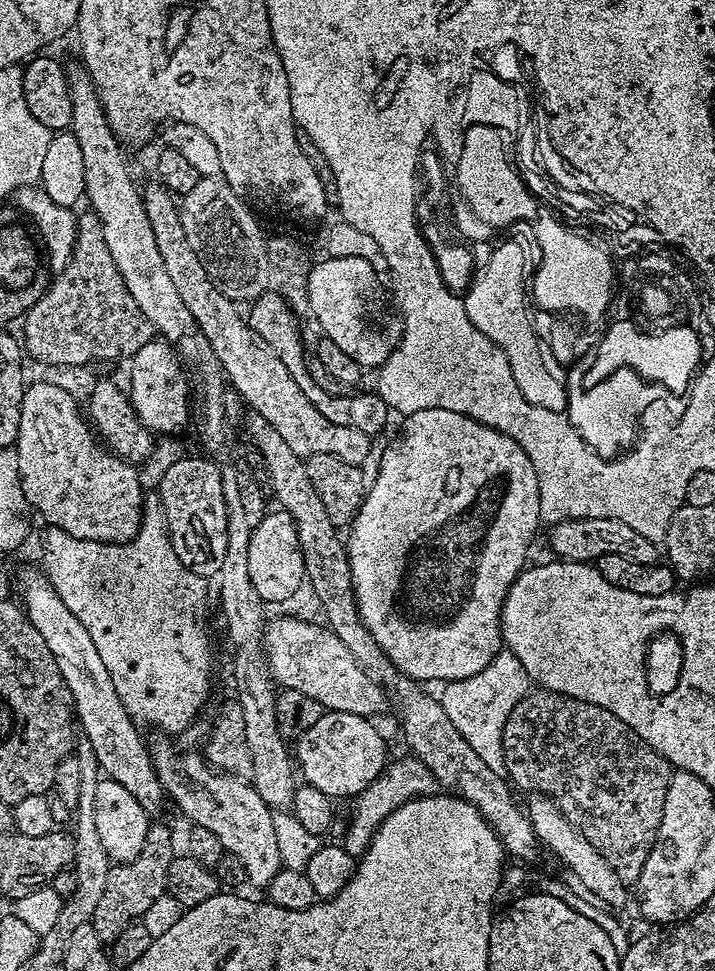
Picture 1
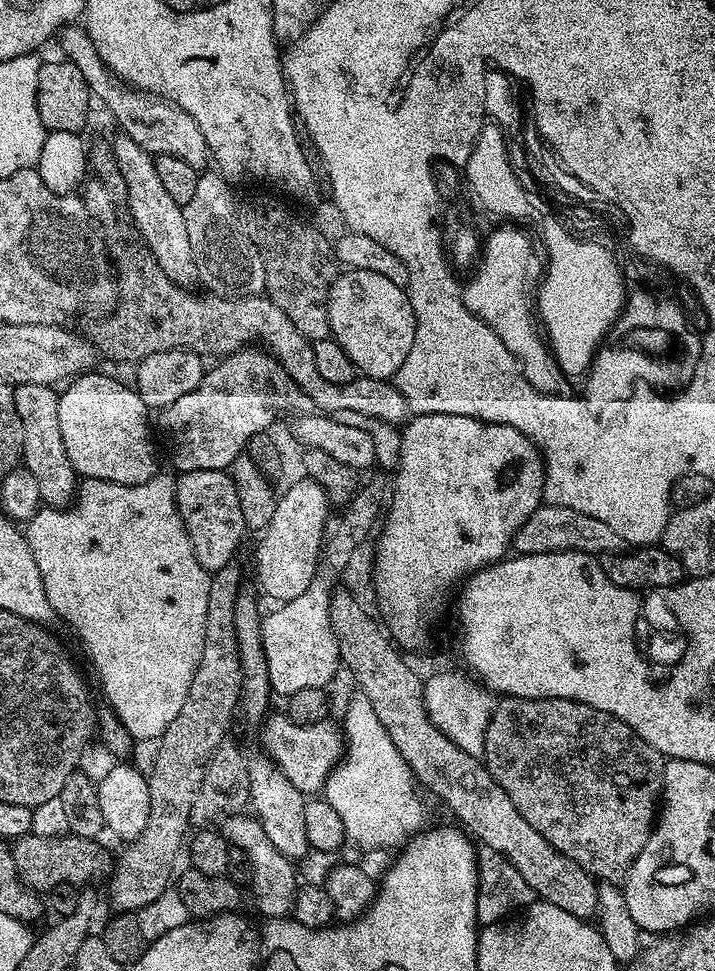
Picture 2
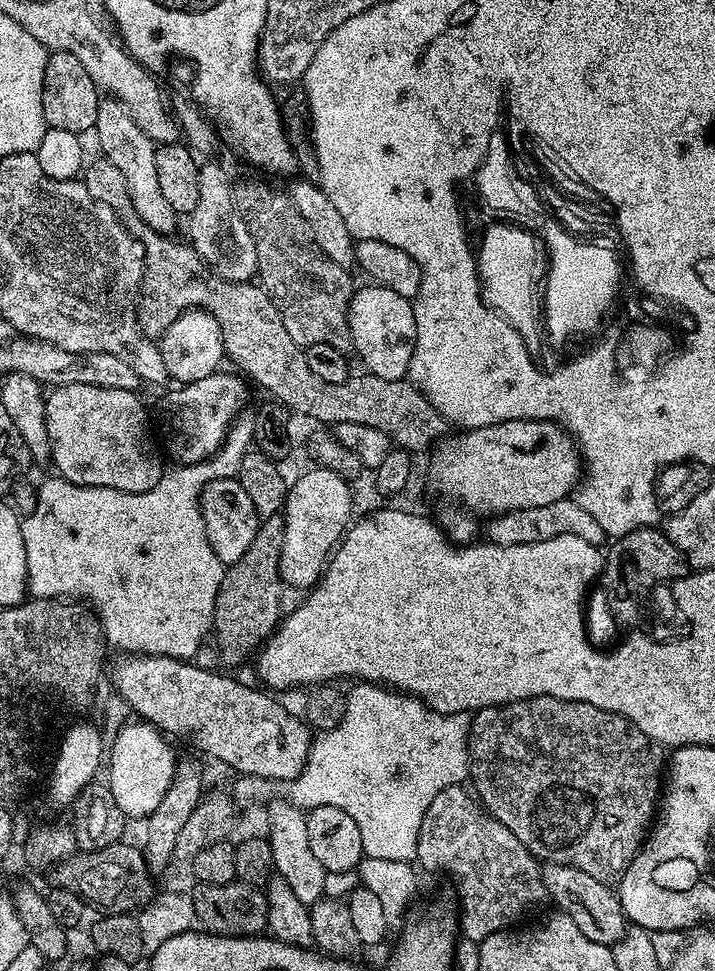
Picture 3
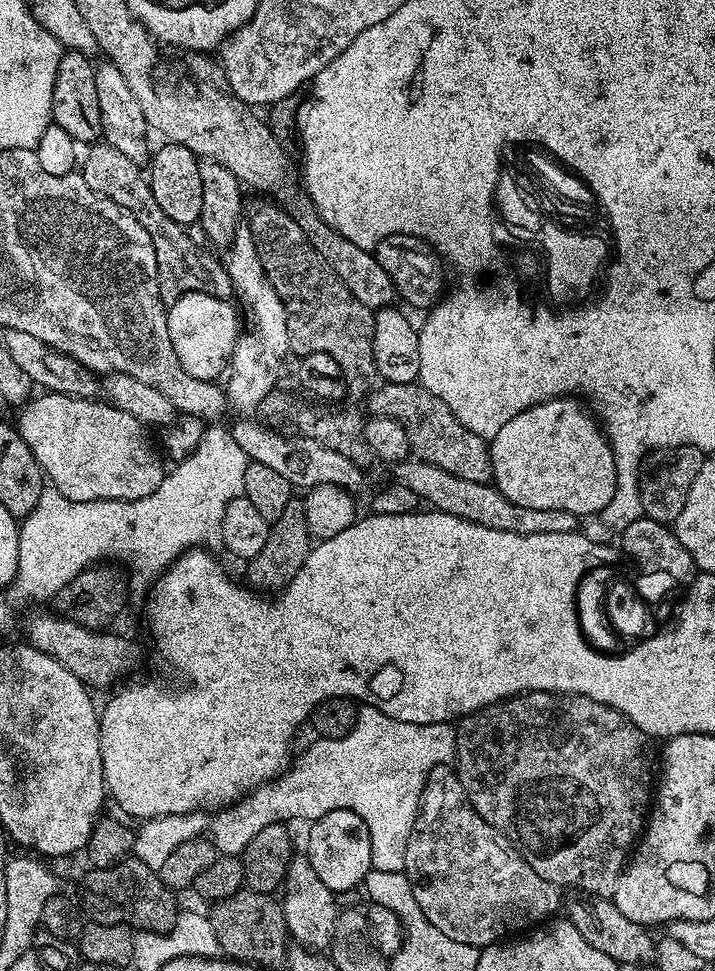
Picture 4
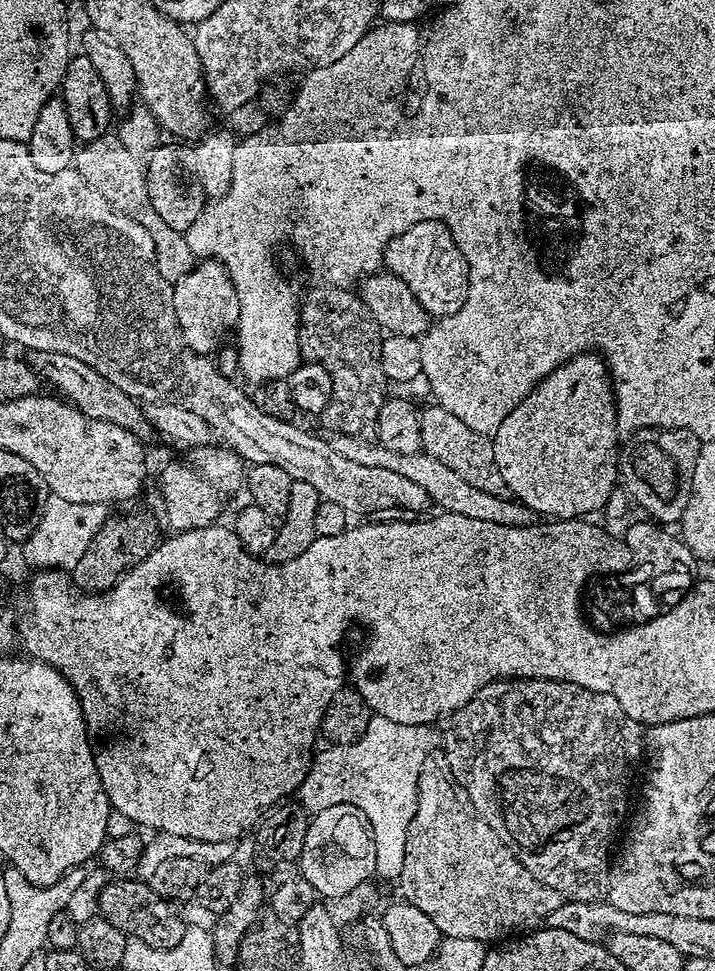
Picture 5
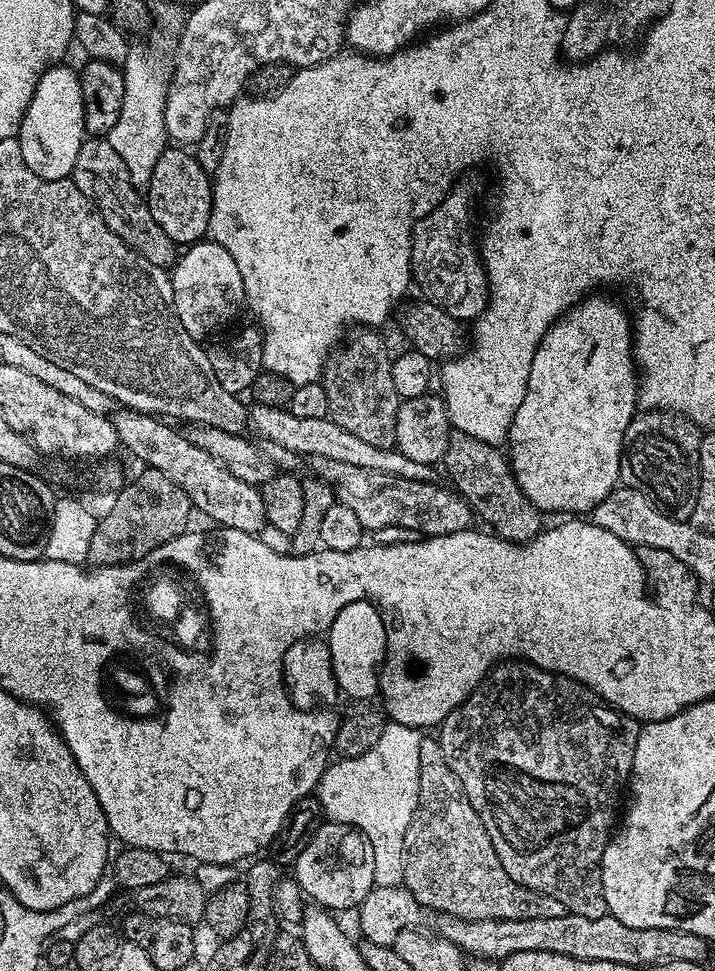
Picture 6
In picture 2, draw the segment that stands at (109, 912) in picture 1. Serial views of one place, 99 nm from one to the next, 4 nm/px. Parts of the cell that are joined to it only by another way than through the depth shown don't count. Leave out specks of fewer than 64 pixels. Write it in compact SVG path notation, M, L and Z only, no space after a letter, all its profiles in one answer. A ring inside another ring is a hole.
M233 562L211 573L210 602L206 602L206 638L202 646L202 658L198 662L198 670L194 670L194 678L190 682L190 690L186 694L186 702L182 702L182 710L178 710L178 718L166 726L164 735L160 737L156 748L156 761L152 764L152 773L147 773L148 797L150 810L144 823L142 834L127 845L128 848L115 861L107 881L108 896L116 907L117 913L139 913L141 908L150 906L158 894L169 891L177 871L176 859L181 859L182 849L192 824L194 802L200 797L204 785L204 770L208 767L214 750L229 735L228 727L232 724L232 715L238 712L240 691L242 690L242 670L240 669L240 647L236 637L236 597L241 595L240 578L242 570L239 563Z

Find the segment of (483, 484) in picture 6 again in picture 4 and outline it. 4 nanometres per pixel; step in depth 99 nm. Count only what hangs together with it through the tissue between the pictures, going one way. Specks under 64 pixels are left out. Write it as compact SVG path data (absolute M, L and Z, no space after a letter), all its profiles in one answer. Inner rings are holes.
M380 382L377 385L377 388L368 396L368 404L372 407L371 415L385 416L398 421L406 430L408 447L415 459L425 460L428 464L438 466L442 470L446 470L458 478L466 478L470 482L486 484L492 480L492 463L488 454L489 441L485 437L466 430L466 426L462 426L462 422L458 422L458 418L454 418L454 414L450 414L450 406L446 406L446 402L442 402L442 398L430 394L430 390L426 390L419 382L410 384Z

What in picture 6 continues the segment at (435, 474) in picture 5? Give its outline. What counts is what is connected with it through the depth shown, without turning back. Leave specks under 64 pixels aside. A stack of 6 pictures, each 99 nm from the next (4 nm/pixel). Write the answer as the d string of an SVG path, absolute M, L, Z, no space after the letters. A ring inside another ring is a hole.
M256 404L250 412L250 428L260 436L265 436L268 444L277 444L286 450L295 452L301 457L330 458L334 462L346 462L350 466L362 466L366 470L378 470L379 472L389 472L402 478L411 480L432 480L433 469L422 462L410 462L401 452L392 448L379 448L367 442L362 442L355 434L350 434L344 430L328 416L322 418L298 418L287 407L275 408L265 404Z

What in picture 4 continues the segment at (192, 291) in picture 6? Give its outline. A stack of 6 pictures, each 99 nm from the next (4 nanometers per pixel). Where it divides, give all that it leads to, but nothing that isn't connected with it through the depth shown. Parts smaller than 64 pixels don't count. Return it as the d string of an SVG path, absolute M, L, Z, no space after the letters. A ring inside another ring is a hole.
M188 292L171 301L168 308L168 333L174 354L178 356L182 370L196 380L215 381L225 375L232 362L238 331L236 312L228 303L227 299L211 296L208 292Z

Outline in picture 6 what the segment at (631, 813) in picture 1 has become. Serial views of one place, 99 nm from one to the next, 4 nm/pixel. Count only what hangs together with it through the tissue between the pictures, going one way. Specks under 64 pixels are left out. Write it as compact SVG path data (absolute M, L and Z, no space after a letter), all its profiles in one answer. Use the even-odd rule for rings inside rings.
M515 659L505 660L489 671L484 681L439 724L438 739L450 770L464 787L466 798L470 798L470 806L474 806L474 810L482 818L482 826L486 826L486 834L490 834L490 842L494 842L498 862L502 862L506 874L510 874L514 882L562 902L565 913L582 918L602 918L608 915L608 907L602 890L600 863L618 820L616 803L620 800L620 787L623 784L625 787L632 775L634 746L638 746L640 730L641 725L633 716L626 716L619 708L605 704L587 684L571 680L570 677L562 676L558 672L547 672L545 668L530 664L527 660Z

